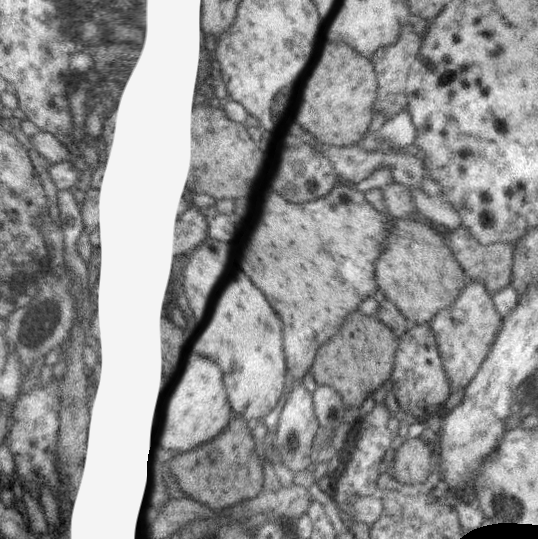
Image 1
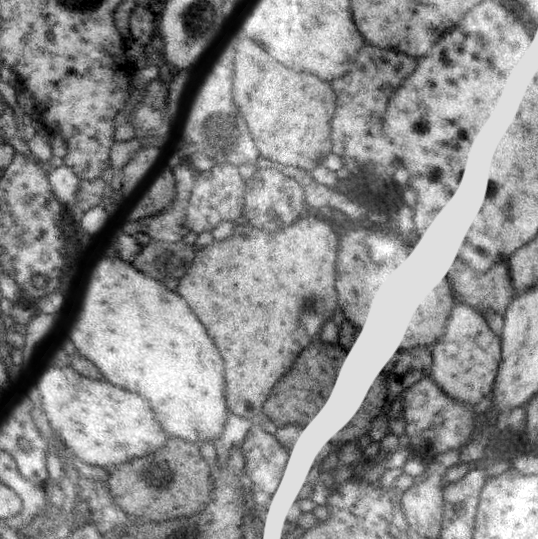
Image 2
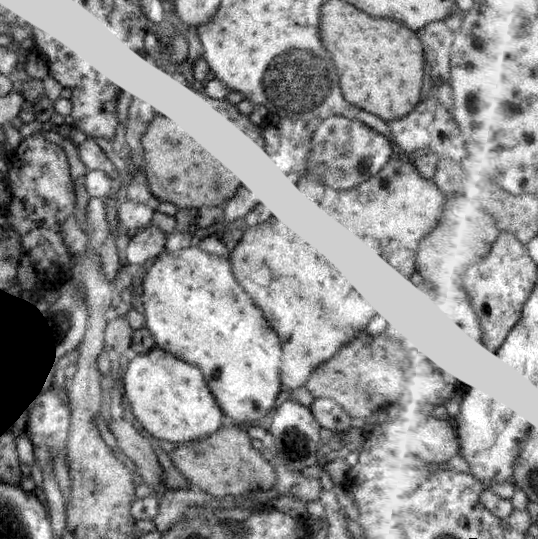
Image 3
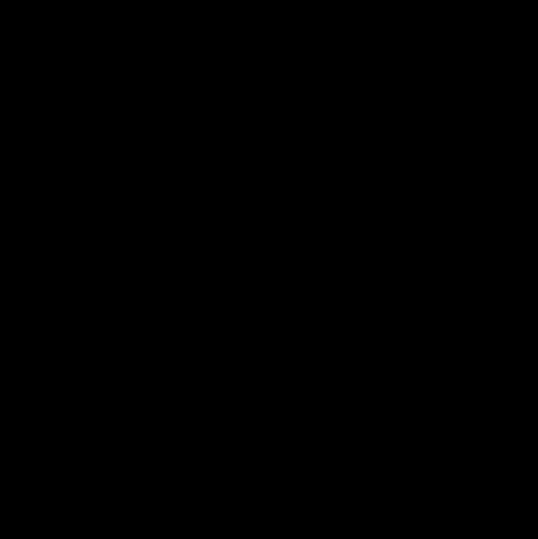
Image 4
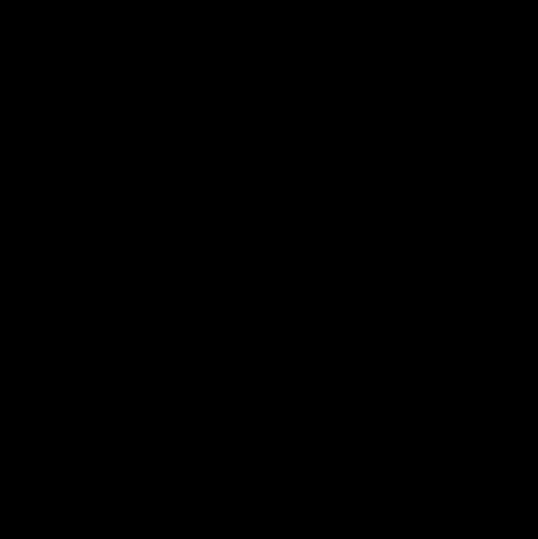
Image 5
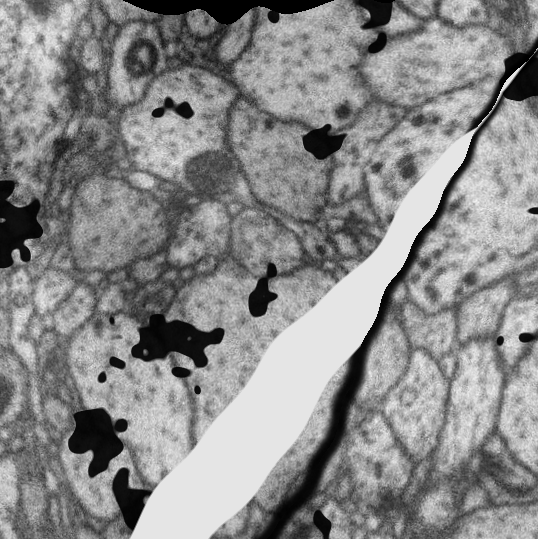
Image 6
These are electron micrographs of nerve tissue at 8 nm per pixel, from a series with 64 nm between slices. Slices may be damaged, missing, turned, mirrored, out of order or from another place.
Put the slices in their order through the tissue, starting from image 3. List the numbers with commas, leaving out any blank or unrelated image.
3, 1, 6, 2

